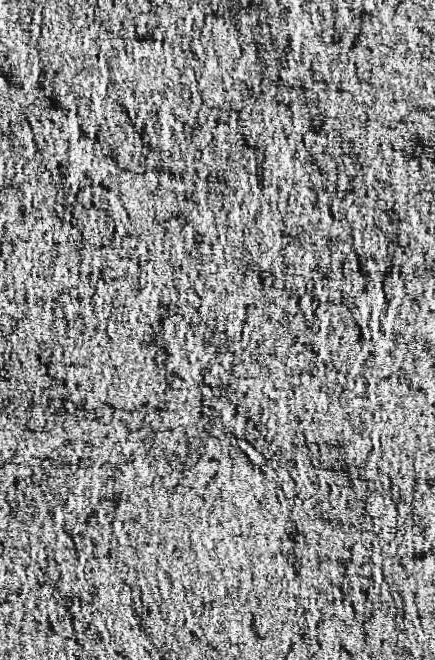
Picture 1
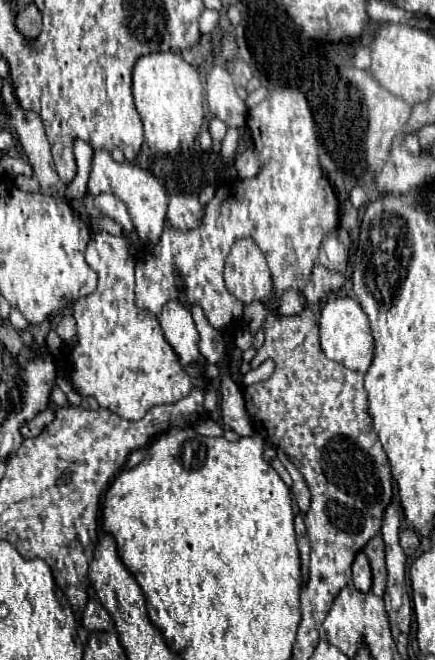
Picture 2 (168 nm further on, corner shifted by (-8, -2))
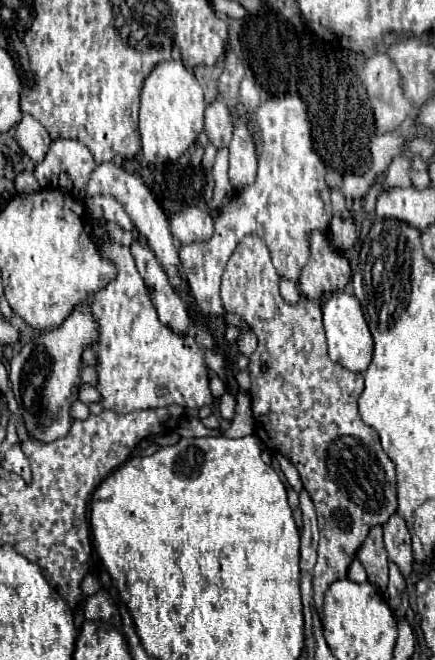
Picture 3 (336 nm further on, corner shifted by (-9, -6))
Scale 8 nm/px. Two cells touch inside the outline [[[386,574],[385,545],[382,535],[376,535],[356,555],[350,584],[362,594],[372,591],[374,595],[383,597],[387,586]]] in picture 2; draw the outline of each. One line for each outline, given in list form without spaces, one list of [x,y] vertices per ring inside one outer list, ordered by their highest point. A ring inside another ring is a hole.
[[[382,535],[371,538],[368,545],[363,548],[364,554],[368,557],[372,569],[371,591],[378,597],[383,597],[387,583],[387,570],[385,564],[385,545]]]
[[[360,551],[352,566],[351,585],[362,594],[368,594],[372,588],[372,569],[366,554]]]

